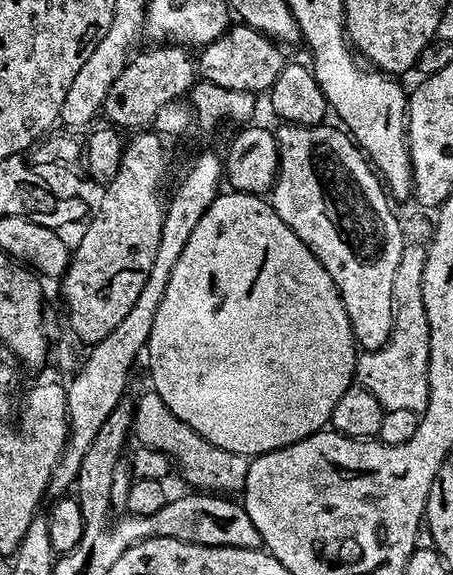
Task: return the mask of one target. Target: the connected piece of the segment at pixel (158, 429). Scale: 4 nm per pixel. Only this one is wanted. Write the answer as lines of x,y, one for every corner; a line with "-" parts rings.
146,389
146,392
134,403
132,435
135,440
138,438
137,442
141,446
151,447
153,451
164,453
176,471
182,474
183,481
190,486
187,488
197,489
202,493
238,493
246,485
250,459
240,453
228,453
228,449
220,449
216,445
204,441
204,437
200,437
200,433
196,433
188,424
180,421
180,417
176,417
176,413
172,413
172,409
168,409
168,405
164,405
164,401
160,401
160,397
152,389

